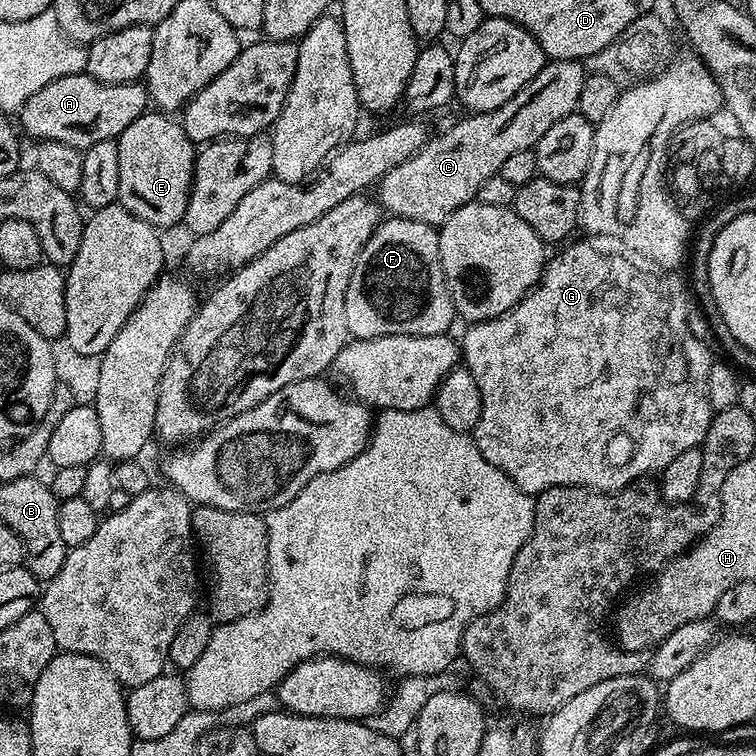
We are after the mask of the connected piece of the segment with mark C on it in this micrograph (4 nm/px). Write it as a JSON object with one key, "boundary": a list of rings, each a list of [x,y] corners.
{"boundary":[[[548,60],[543,70],[530,83],[522,86],[522,90],[518,90],[518,94],[514,94],[510,102],[489,112],[465,115],[465,120],[458,121],[453,128],[446,129],[441,136],[433,135],[428,143],[420,147],[418,154],[406,158],[402,166],[394,166],[390,174],[382,177],[378,185],[380,191],[378,203],[381,209],[393,217],[401,216],[407,220],[433,226],[443,224],[450,218],[450,214],[475,201],[482,182],[486,182],[486,178],[497,175],[502,162],[506,162],[506,158],[510,158],[514,150],[535,149],[538,138],[542,138],[542,134],[546,134],[546,130],[550,130],[554,122],[559,122],[579,109],[585,75],[585,65],[581,61]]]}

